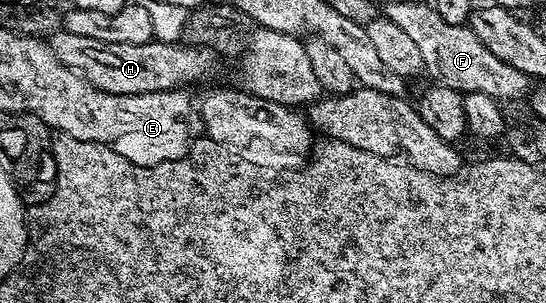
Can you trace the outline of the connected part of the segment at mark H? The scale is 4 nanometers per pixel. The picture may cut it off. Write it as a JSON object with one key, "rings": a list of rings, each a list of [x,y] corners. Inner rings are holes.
{"rings":[[[57,30],[51,33],[50,47],[62,66],[74,70],[98,90],[123,96],[180,90],[188,86],[184,84],[196,84],[214,75],[216,67],[222,64],[214,50],[201,48],[199,44],[164,43],[155,38],[145,44],[98,42],[98,38]]]}

